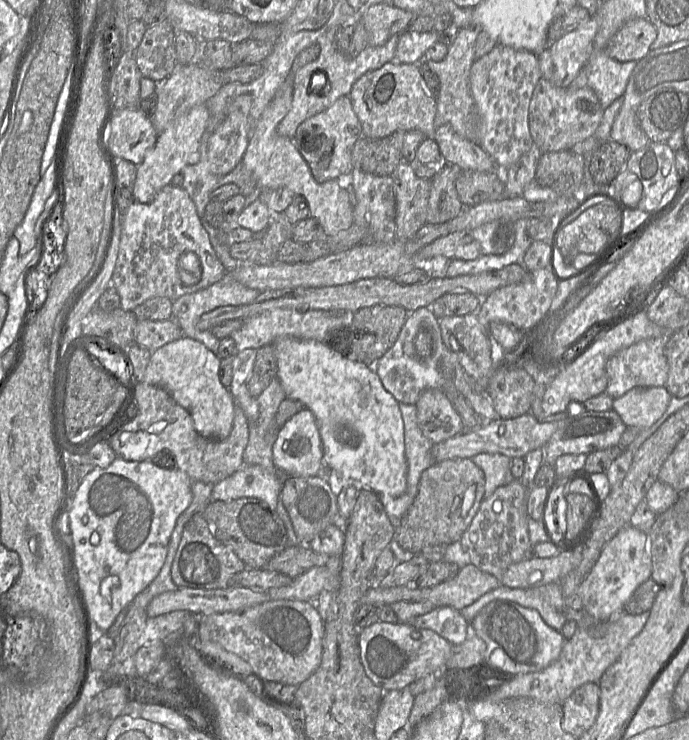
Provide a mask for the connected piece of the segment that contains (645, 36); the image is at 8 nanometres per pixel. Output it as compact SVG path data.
M646 18L626 22L610 39L605 52L619 62L639 61L650 51L657 30Z

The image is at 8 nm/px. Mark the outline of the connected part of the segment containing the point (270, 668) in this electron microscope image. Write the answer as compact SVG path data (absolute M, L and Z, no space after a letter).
M274 600L235 612L199 616L198 637L220 644L245 660L264 682L294 686L307 680L319 667L323 654L324 621L313 602Z

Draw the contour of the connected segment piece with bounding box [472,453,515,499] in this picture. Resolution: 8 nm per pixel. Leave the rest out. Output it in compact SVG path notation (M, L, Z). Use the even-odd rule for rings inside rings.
M480 453L472 458L485 474L484 499L492 495L496 488L512 482L511 458L499 453Z

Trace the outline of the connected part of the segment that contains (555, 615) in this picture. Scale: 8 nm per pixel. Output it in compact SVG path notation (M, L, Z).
M559 583L531 588L512 588L502 585L481 596L473 604L460 610L470 623L489 603L495 600L507 600L535 609L544 621L553 629L561 632L566 622L562 609L566 605Z

